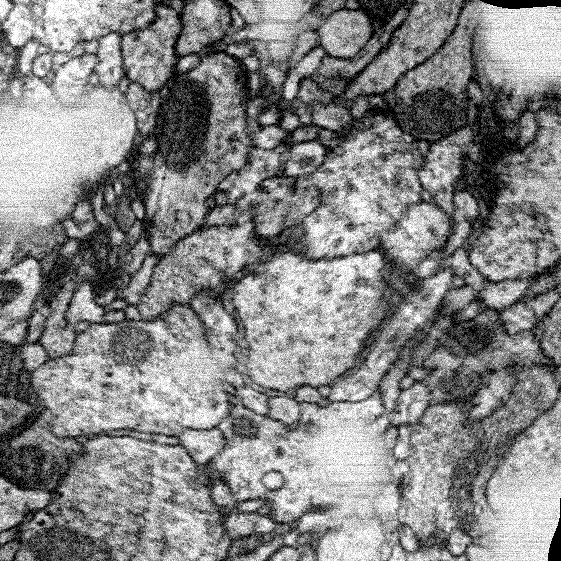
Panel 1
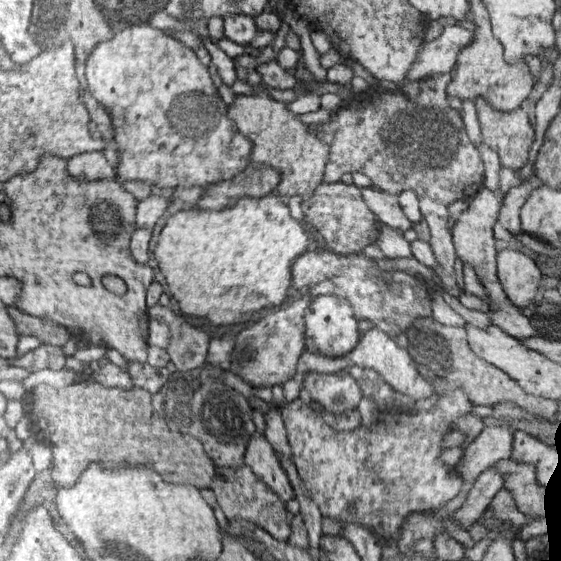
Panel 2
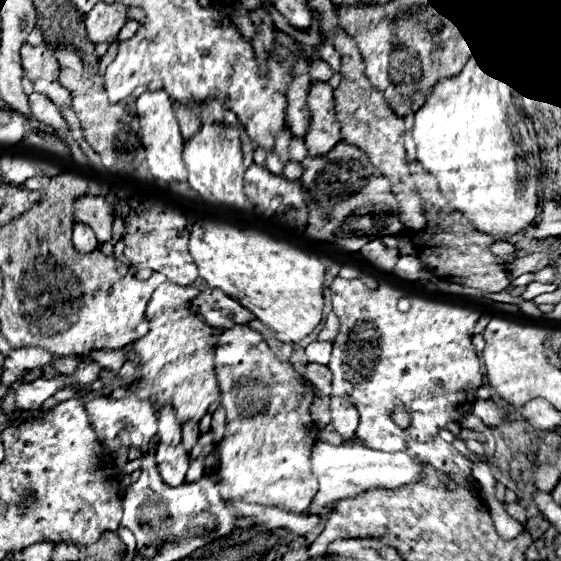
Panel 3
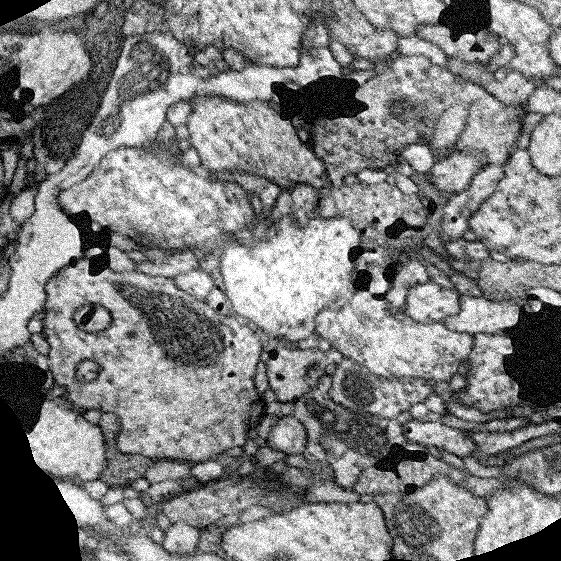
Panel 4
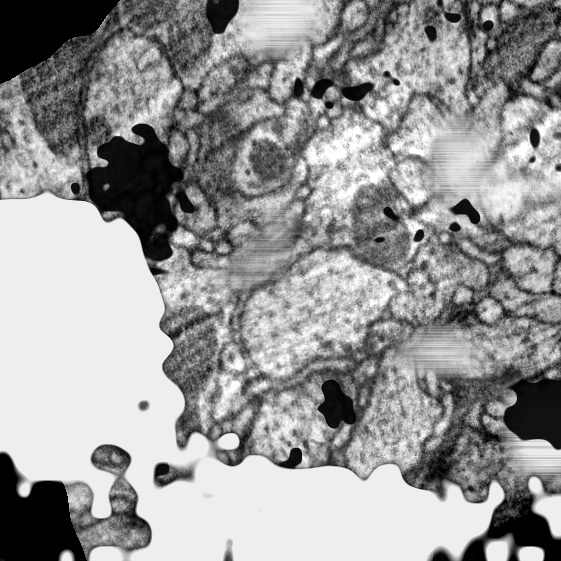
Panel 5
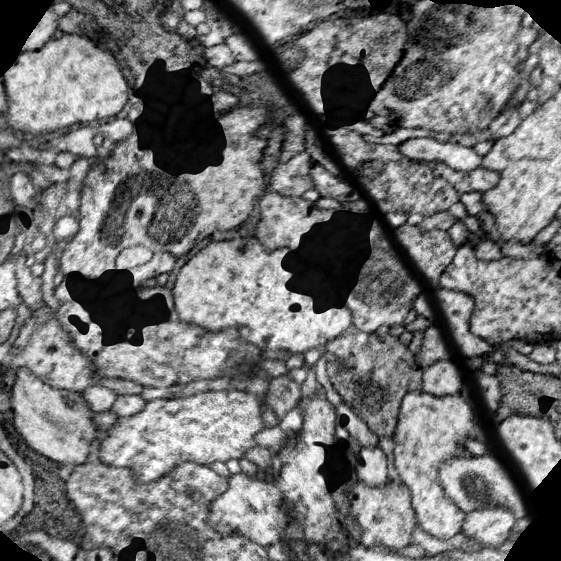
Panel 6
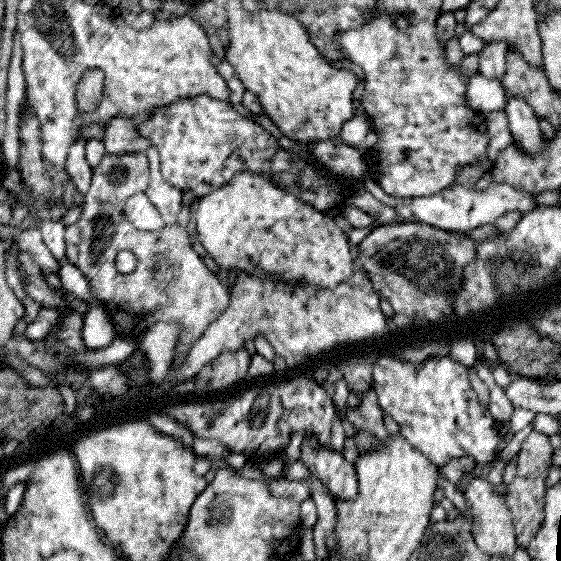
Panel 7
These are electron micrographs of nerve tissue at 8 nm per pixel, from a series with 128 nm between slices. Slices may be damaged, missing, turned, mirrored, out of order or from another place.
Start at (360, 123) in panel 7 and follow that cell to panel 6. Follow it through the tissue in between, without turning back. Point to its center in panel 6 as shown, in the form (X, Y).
(271, 438)

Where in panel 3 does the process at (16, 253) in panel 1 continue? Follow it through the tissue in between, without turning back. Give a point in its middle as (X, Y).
(104, 559)

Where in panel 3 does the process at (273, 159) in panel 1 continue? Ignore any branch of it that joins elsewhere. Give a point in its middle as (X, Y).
(96, 212)

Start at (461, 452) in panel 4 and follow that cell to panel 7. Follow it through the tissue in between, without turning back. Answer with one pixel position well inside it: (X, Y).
(341, 479)

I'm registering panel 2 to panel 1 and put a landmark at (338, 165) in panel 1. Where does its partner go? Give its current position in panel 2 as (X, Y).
(377, 263)

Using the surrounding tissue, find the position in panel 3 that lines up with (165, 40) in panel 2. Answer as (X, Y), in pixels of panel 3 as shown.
(234, 498)

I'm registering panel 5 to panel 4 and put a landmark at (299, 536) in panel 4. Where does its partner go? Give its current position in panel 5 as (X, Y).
(120, 126)

